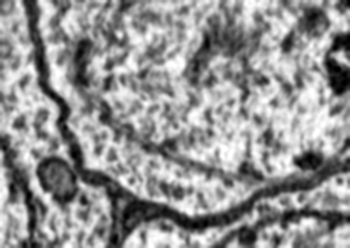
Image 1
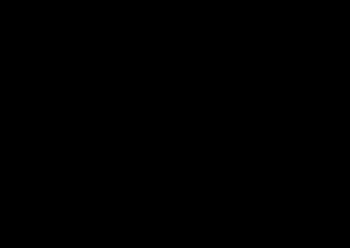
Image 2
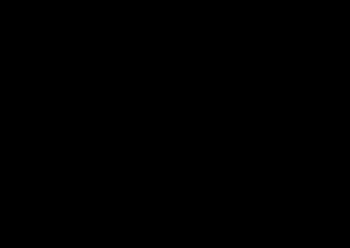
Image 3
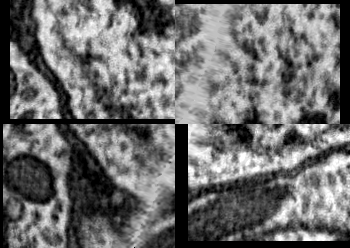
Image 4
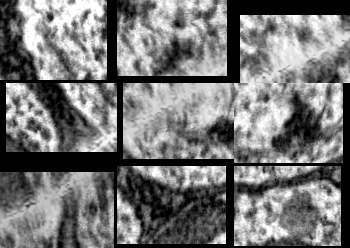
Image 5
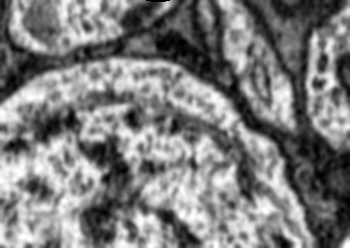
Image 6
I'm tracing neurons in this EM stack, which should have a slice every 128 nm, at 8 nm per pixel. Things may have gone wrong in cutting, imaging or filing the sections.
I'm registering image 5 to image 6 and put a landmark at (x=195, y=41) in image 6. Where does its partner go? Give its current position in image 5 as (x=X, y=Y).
(x=153, y=198)

